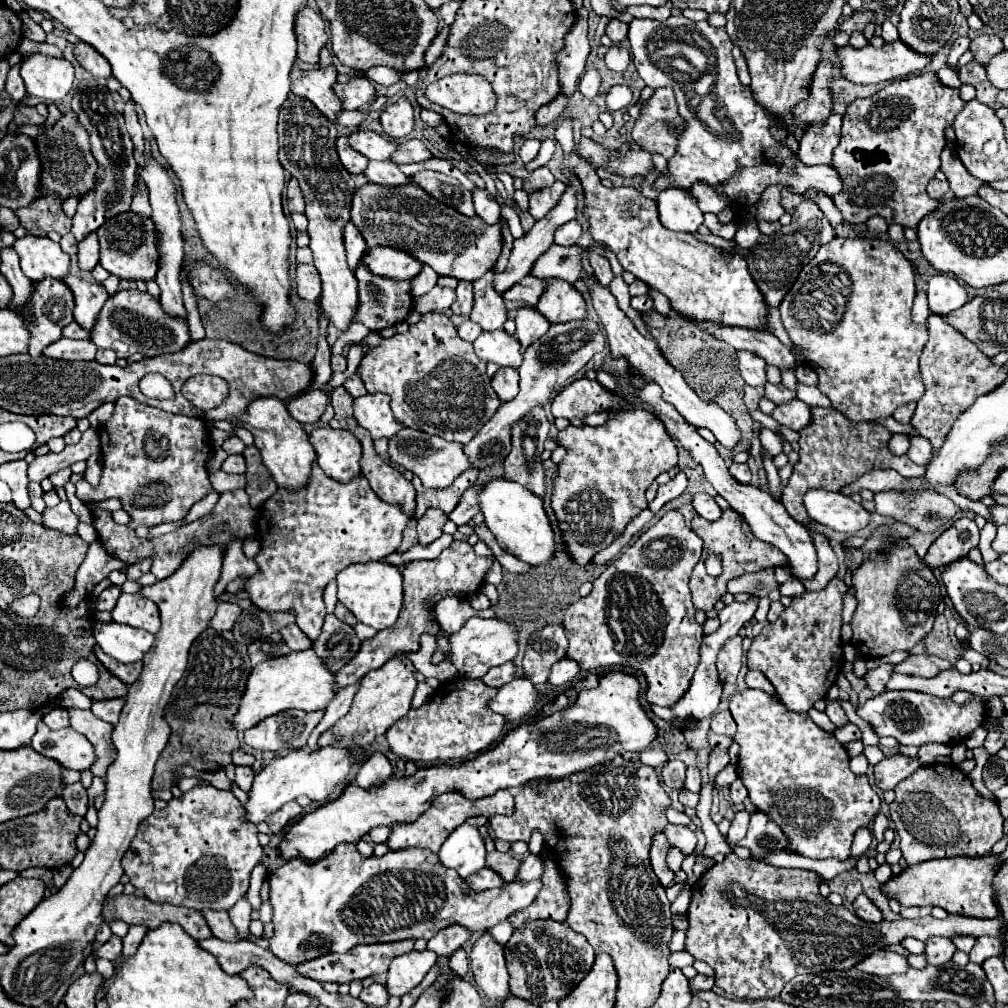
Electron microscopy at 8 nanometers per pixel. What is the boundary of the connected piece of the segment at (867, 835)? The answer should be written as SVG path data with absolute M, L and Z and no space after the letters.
M865 826L865 828L859 828L855 832L855 840L853 840L853 846L851 846L851 854L853 856L861 856L873 842L873 834L871 834L871 828Z

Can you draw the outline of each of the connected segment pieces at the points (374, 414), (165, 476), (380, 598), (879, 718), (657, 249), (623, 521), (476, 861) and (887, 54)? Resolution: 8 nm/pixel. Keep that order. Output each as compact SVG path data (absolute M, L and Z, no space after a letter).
M365 394L353 402L353 416L369 430L373 438L391 438L399 432L399 422L395 422L387 394Z
M122 396L115 402L113 416L101 426L99 434L103 464L101 484L95 490L91 486L77 486L77 496L81 502L119 498L131 518L129 528L177 522L211 490L205 469L205 448L209 458L211 440L203 420L167 414L135 398Z
M383 560L367 564L351 564L337 574L335 582L339 602L345 604L359 622L373 626L375 630L385 630L395 624L403 602L403 576L397 566L391 566Z
M893 690L883 692L871 700L867 700L863 706L857 708L857 714L871 724L877 736L891 736L899 744L905 746L923 746L927 742L941 742L941 744L961 744L967 740L967 736L985 722L985 698L975 696L967 704L957 704L953 700L935 698L923 692L913 690Z
M579 164L579 166L571 168L571 172L579 178L579 182L583 186L583 196L585 196L583 214L589 220L587 230L593 236L593 240L597 244L605 246L607 250L611 250L617 256L619 264L627 272L635 274L637 280L641 280L649 288L665 294L677 314L683 314L693 320L723 322L725 326L747 326L753 330L763 330L763 314L767 314L767 308L763 306L763 296L759 294L759 288L755 286L743 256L733 254L733 258L727 262L727 254L721 248L701 242L693 234L683 234L683 232L675 234L673 230L667 230L659 222L655 200L649 200L639 190L627 188L627 186L605 188L593 166Z
M623 408L613 418L609 418L603 426L567 426L559 430L555 442L567 450L567 456L561 460L557 468L557 478L553 480L551 492L551 508L557 516L559 530L563 532L563 542L567 546L567 554L573 558L577 566L585 566L591 558L607 548L619 534L623 534L625 526L635 518L641 510L647 508L645 490L647 486L663 472L669 472L677 466L677 446L667 434L663 422L643 408Z
M469 824L459 826L459 830L453 830L439 850L441 864L455 870L463 878L485 868L485 856L487 850L483 838L479 830Z
M891 42L885 44L883 48L873 48L873 46L865 46L865 48L853 48L853 46L843 46L837 50L839 54L839 68L845 80L853 82L853 84L879 84L885 80L897 80L903 76L911 76L921 72L921 68L925 68L931 58L923 56L923 54L915 54L913 50L907 50L907 46L903 46L903 42Z

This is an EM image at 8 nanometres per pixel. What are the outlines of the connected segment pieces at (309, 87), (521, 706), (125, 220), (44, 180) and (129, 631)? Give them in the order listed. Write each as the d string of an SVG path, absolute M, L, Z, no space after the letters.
M335 66L317 68L311 72L301 72L301 70L291 72L291 90L297 96L311 100L331 122L343 110L339 98L331 90L331 86L337 82L335 74L337 74Z
M527 678L521 680L511 680L505 686L501 686L487 702L487 708L493 710L495 714L505 716L507 720L521 720L533 706L537 704L537 690Z
M133 212L117 214L115 218L107 220L97 230L97 236L99 236L99 244L101 244L99 264L109 274L115 274L115 276L125 278L125 280L153 280L155 278L159 252L155 250L157 236L153 230L153 222L149 218L141 218Z
M63 114L53 126L47 122L43 124L43 132L33 138L39 162L41 162L41 174L39 174L39 194L51 196L53 192L59 196L59 200L67 200L71 196L83 198L89 190L93 190L97 180L97 160L91 154L89 134L83 130L79 120L71 114Z
M95 620L95 640L111 658L119 662L137 662L149 652L155 636L117 622L103 624Z

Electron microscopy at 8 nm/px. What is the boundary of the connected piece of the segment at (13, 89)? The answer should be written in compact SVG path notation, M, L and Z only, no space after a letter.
M22 55L20 63L11 67L8 74L7 74L5 89L8 92L8 94L11 96L13 101L15 101L15 102L20 101L26 94L24 82L19 74L21 62L23 62L23 60L25 60L25 58L27 58L27 56Z

